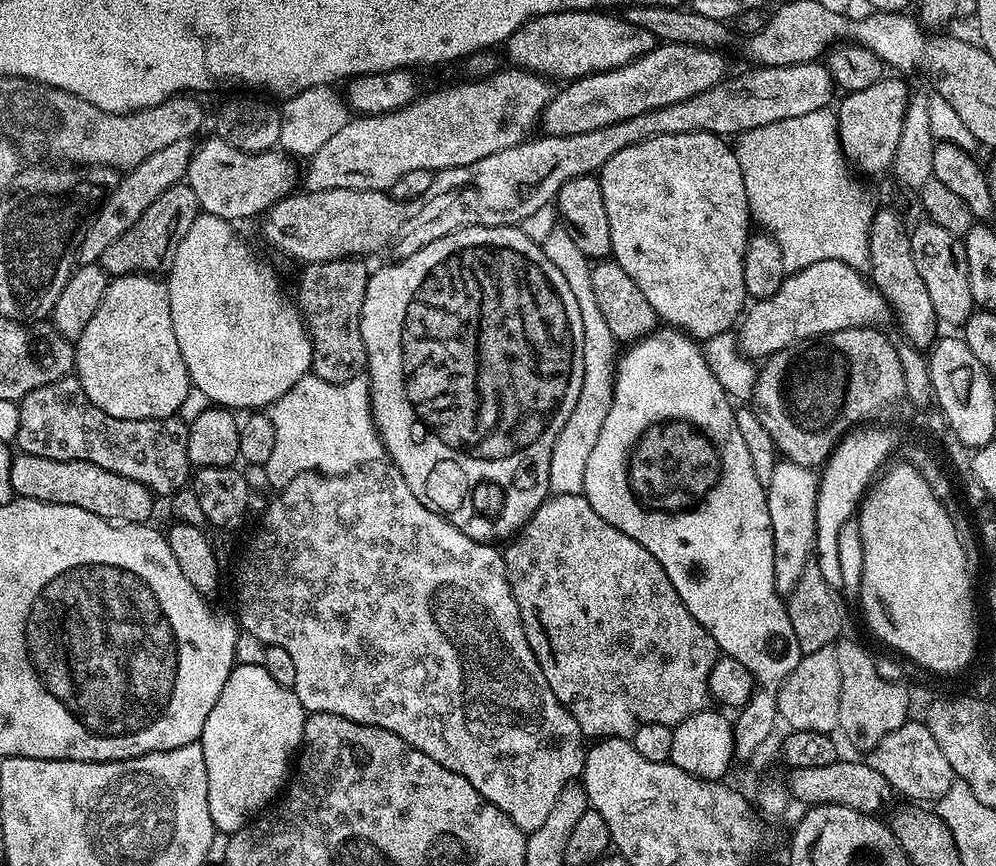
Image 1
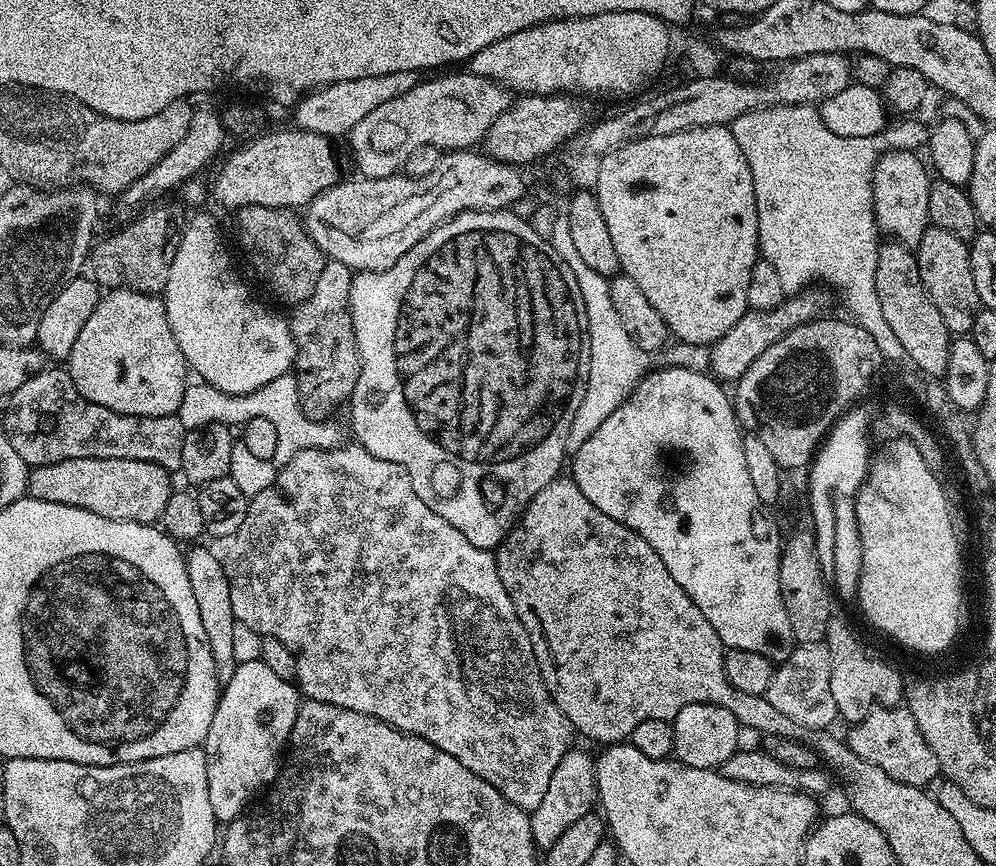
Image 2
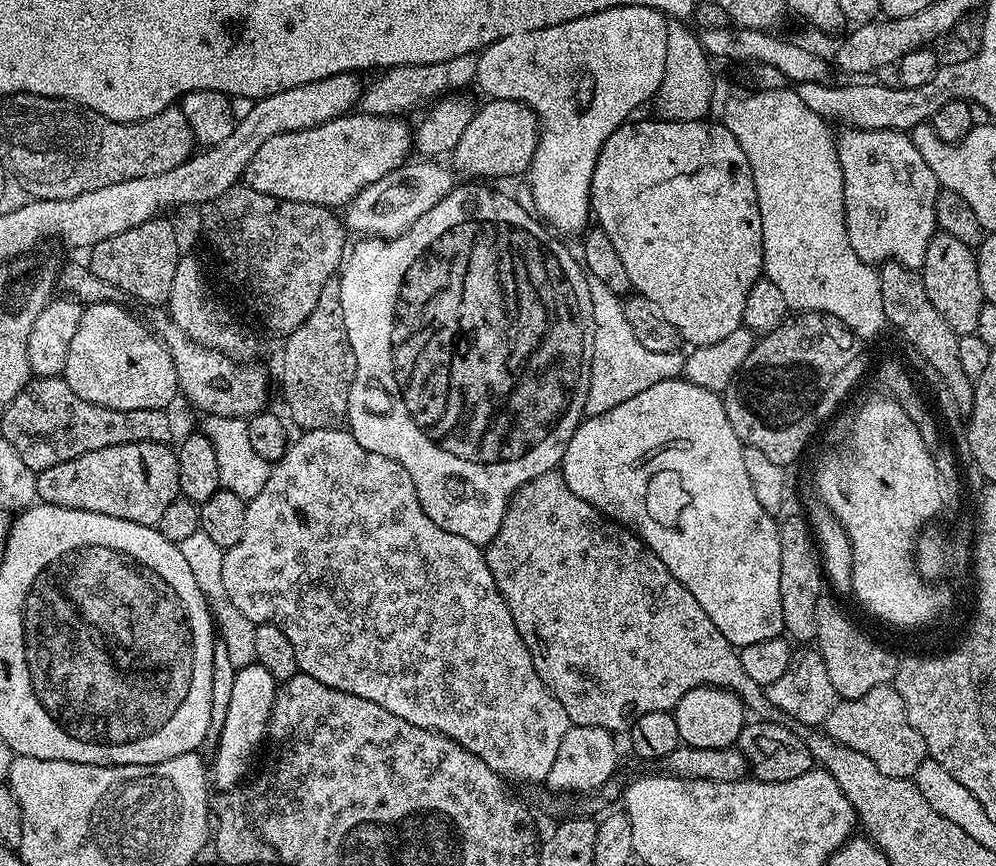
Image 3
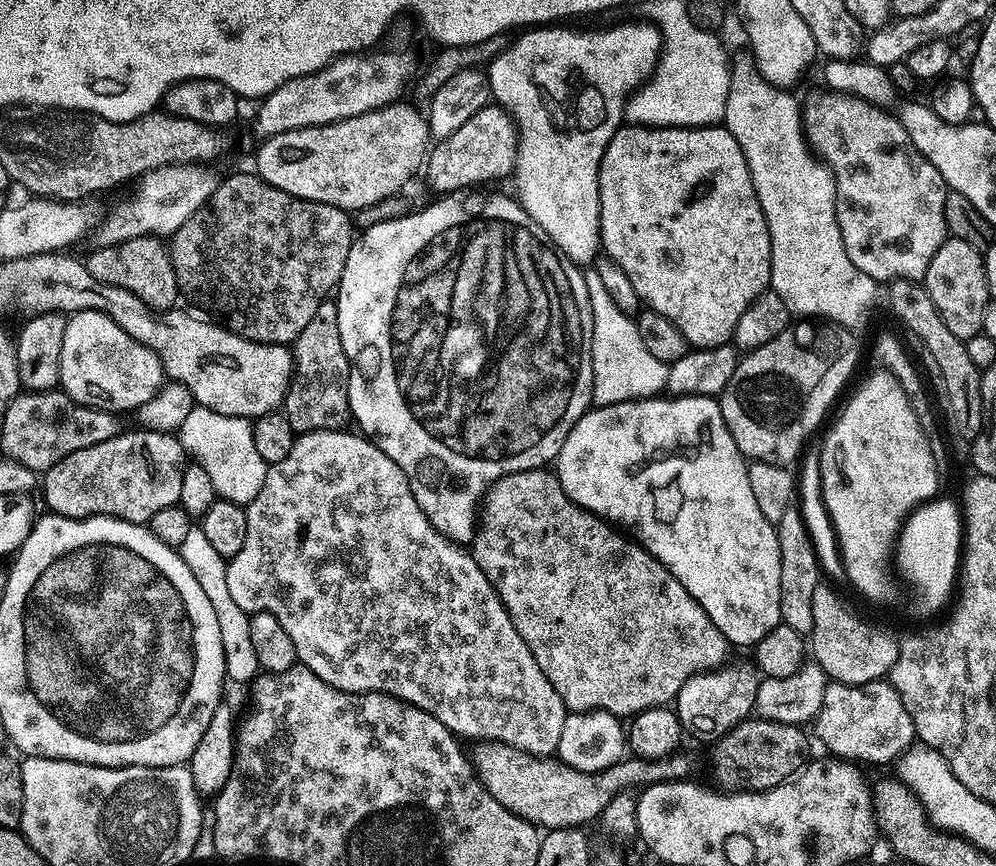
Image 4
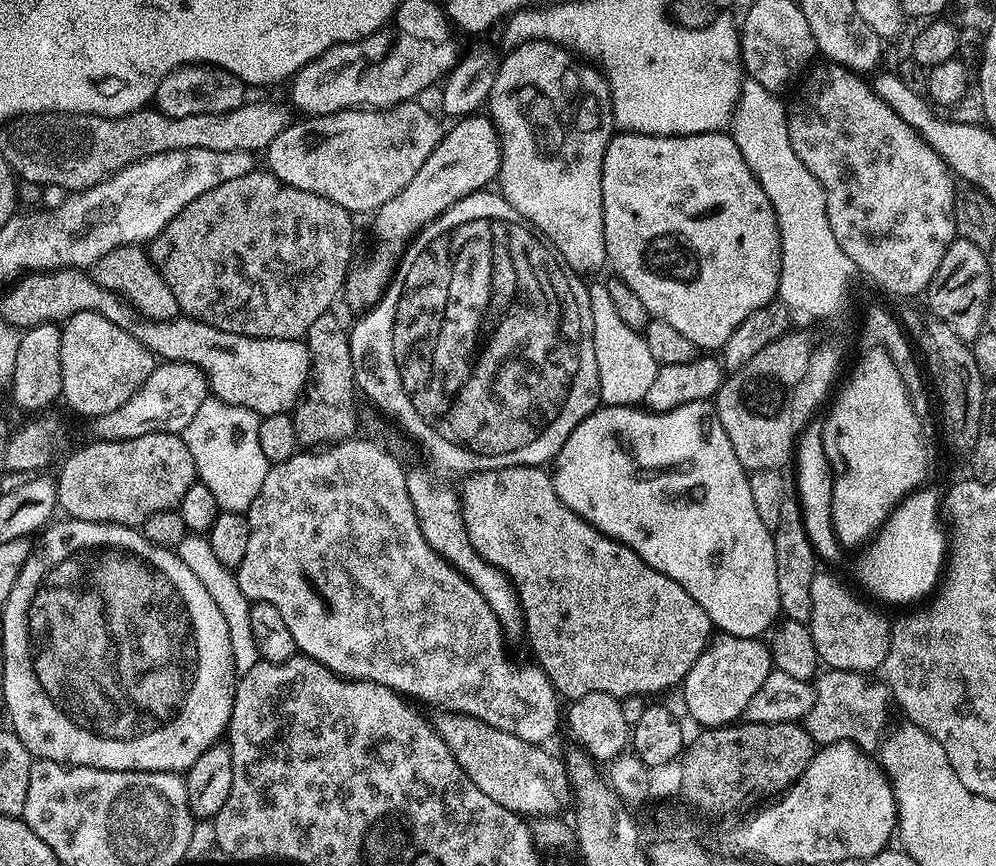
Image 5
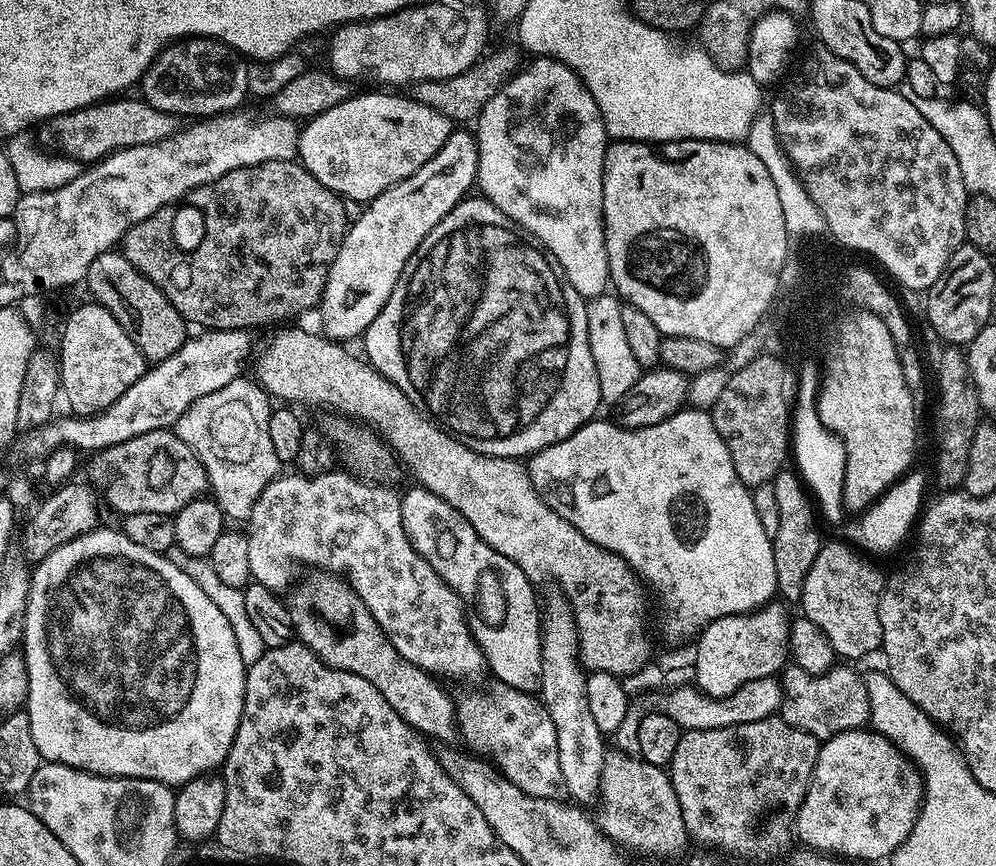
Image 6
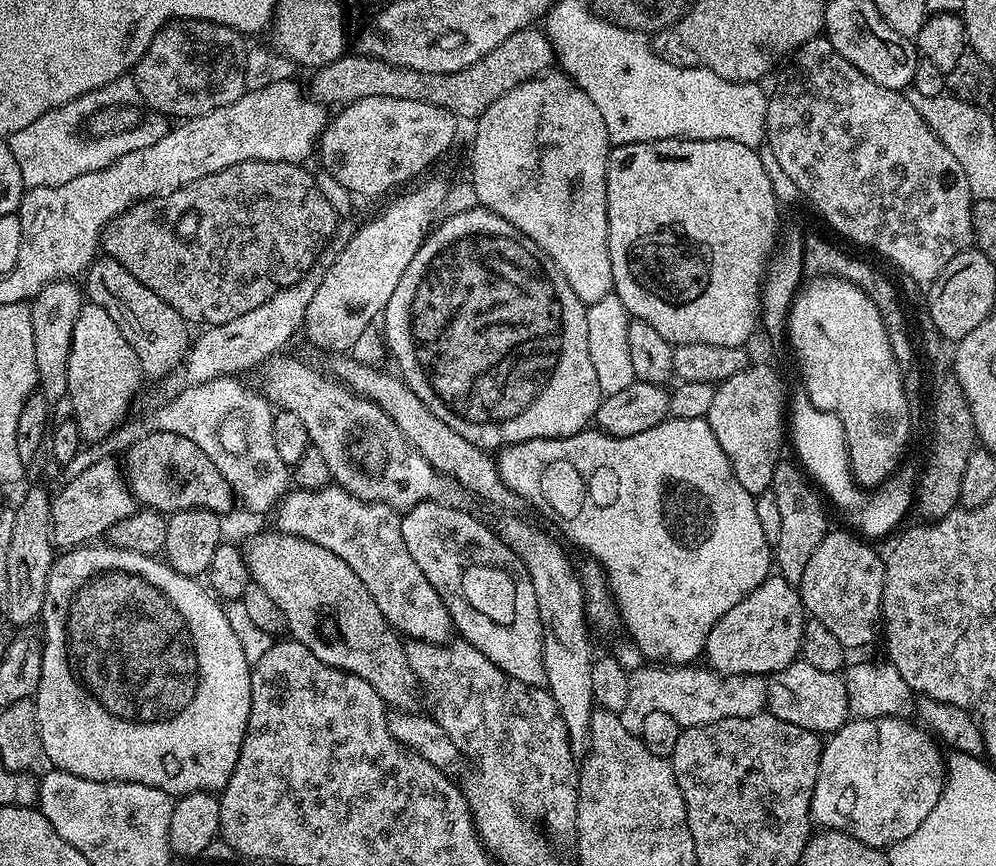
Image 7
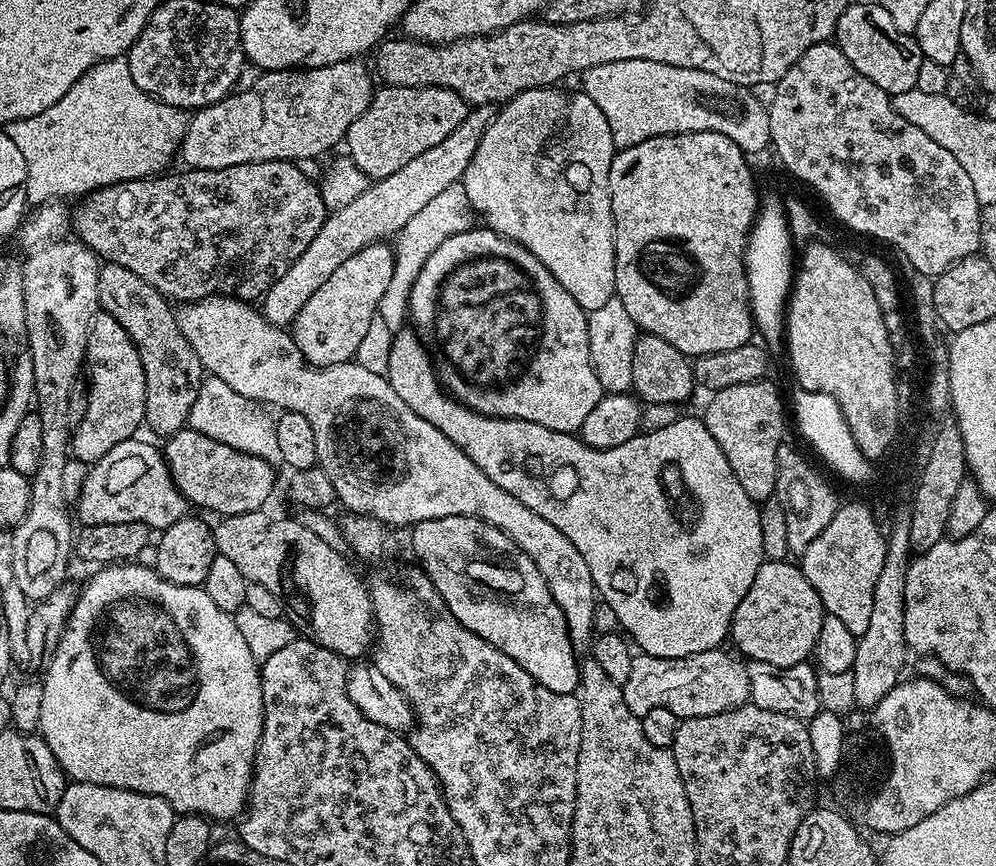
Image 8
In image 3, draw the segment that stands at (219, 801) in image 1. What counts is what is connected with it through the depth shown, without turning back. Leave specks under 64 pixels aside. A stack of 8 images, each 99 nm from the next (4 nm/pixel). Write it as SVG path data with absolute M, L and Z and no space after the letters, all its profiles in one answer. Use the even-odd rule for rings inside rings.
M258 663L236 669L234 690L230 693L230 707L226 709L226 723L222 726L219 742L214 745L216 757L210 760L210 780L215 787L217 784L217 789L237 787L249 775L248 767L251 766L256 751L259 748L261 751L268 734L277 687L278 681L272 677L270 670Z

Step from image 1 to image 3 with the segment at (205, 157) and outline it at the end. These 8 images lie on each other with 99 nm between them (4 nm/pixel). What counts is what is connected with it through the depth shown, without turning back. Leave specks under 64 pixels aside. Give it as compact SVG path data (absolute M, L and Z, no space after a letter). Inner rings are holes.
M360 112L339 116L316 128L278 134L278 138L270 138L270 142L265 142L262 150L254 154L242 177L243 183L279 200L324 204L327 208L339 209L351 202L359 192L366 190L366 186L378 182L378 178L386 178L386 174L390 174L395 168L401 168L409 159L408 151L412 152L414 148L414 132L411 127L408 129L408 124L404 120L406 119L371 116Z

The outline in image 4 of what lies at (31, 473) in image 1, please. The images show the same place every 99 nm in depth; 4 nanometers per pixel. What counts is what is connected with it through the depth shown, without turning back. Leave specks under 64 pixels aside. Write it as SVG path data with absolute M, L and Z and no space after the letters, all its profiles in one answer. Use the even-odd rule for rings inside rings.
M124 430L106 442L98 442L98 446L74 450L74 454L66 454L62 462L50 466L50 470L42 476L47 511L57 516L69 516L72 520L84 520L87 516L112 516L131 524L147 525L148 520L158 514L158 510L179 504L186 467L186 453L180 444L179 435L171 432L135 431Z

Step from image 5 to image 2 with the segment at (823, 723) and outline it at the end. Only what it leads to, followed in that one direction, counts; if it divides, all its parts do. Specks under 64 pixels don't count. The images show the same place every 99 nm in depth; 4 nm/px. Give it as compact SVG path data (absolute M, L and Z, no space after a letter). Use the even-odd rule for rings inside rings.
M907 707L873 708L872 712L859 720L857 724L847 729L846 742L858 758L878 766L878 770L886 770L890 778L898 778L898 782L906 782L906 786L927 789L928 783L935 776L941 775L938 758L934 750L922 736L922 730L916 721L916 715L908 711Z

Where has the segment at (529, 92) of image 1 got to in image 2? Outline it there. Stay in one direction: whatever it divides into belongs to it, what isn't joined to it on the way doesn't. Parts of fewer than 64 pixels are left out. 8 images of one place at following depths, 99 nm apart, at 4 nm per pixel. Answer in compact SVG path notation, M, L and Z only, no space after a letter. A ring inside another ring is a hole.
M448 70L443 74L432 74L429 75L432 76L429 80L421 79L410 90L406 90L406 94L398 94L398 98L390 98L390 102L386 102L382 106L377 106L371 114L366 114L366 118L362 118L362 122L358 122L358 126L352 128L352 131L349 132L346 137L346 143L348 143L349 150L352 151L352 160L356 163L356 168L360 171L357 173L359 173L361 177L386 178L387 176L397 175L397 173L403 169L406 160L410 158L410 154L413 154L414 150L417 150L419 147L436 147L441 150L472 150L487 137L488 132L494 126L494 122L498 122L500 115L514 103L513 93L490 78L475 76L470 70L464 70L464 72L456 71L460 70Z

